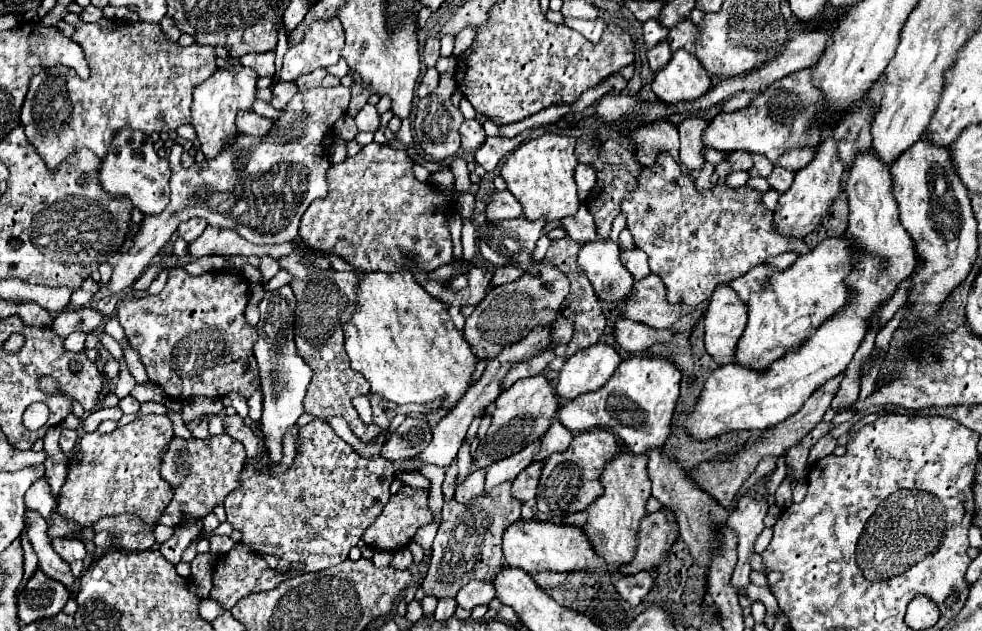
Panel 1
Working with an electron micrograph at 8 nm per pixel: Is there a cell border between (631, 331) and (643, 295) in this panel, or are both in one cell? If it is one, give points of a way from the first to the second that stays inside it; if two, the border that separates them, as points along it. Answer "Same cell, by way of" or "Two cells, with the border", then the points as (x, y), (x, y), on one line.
Two cells, with the border (621, 319), (628, 319), (633, 320), (634, 322), (641, 322), (642, 324), (646, 324), (646, 326), (650, 326), (650, 328), (671, 329)

